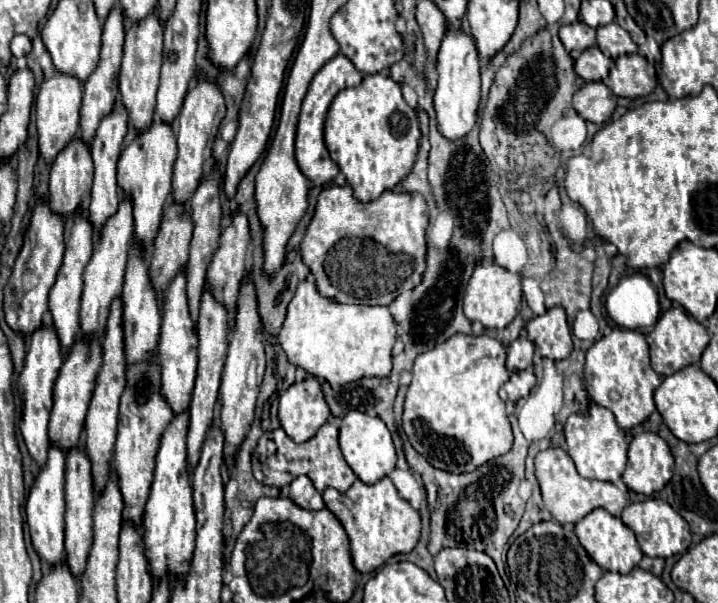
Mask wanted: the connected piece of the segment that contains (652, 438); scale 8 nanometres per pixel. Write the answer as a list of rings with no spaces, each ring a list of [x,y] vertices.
[[[643,432],[629,444],[629,462],[623,482],[645,496],[659,492],[673,476],[673,456],[667,442],[655,432]]]

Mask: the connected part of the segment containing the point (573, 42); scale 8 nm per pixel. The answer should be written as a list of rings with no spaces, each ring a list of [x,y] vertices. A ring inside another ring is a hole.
[[[573,22],[559,28],[559,38],[567,52],[583,52],[595,46],[595,30],[583,22]]]

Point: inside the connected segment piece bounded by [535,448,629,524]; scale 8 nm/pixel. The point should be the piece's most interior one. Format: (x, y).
(568, 496)

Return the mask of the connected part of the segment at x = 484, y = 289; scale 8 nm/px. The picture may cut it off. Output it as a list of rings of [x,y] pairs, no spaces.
[[[495,262],[479,264],[465,288],[465,316],[471,322],[481,322],[485,328],[505,328],[521,306],[521,276],[505,270]]]

